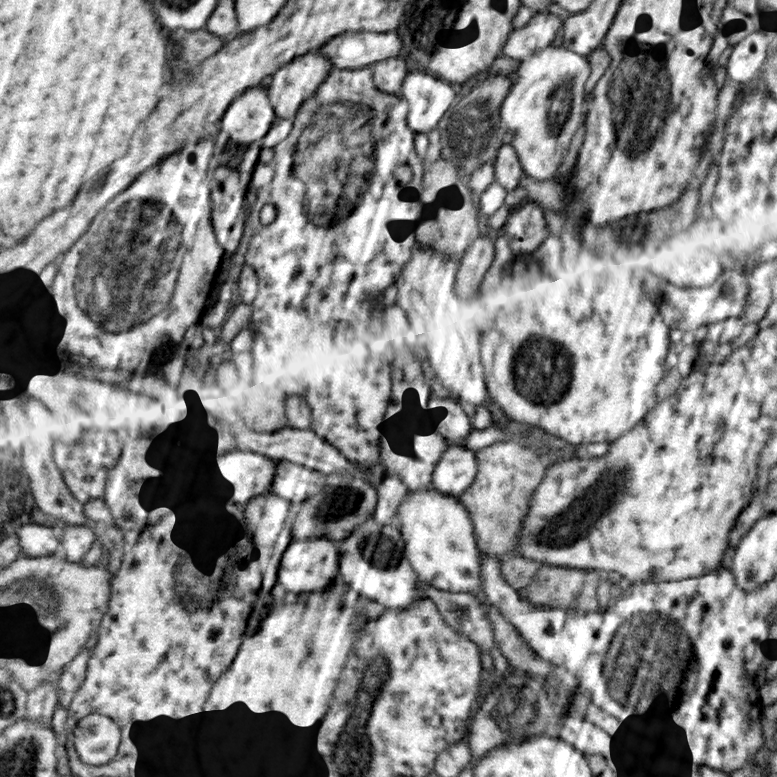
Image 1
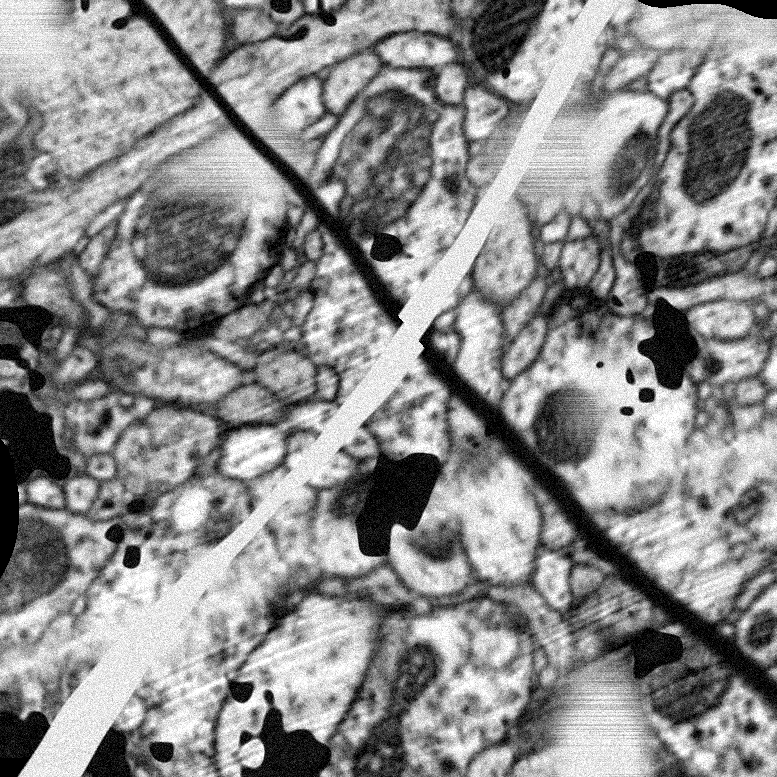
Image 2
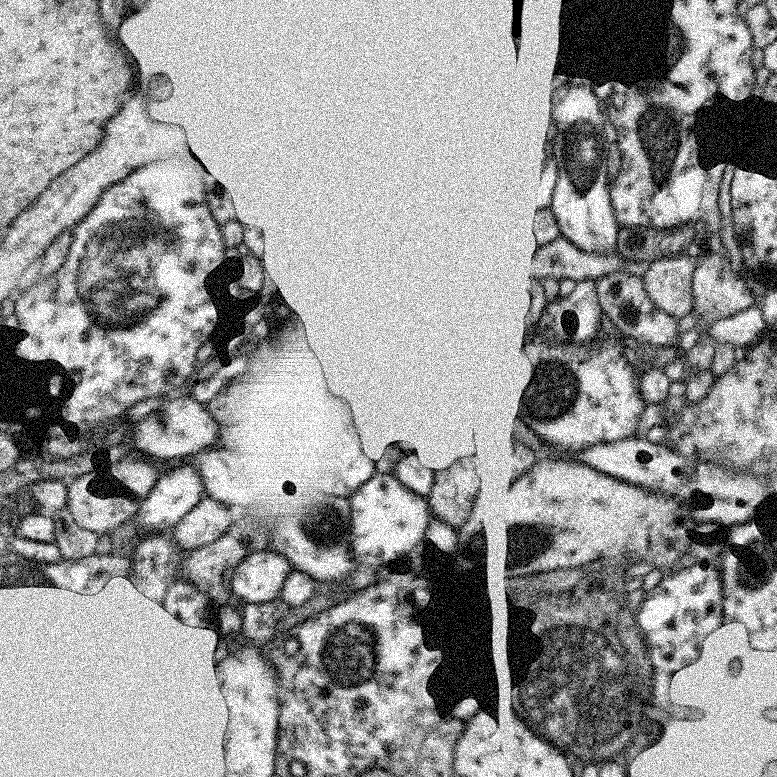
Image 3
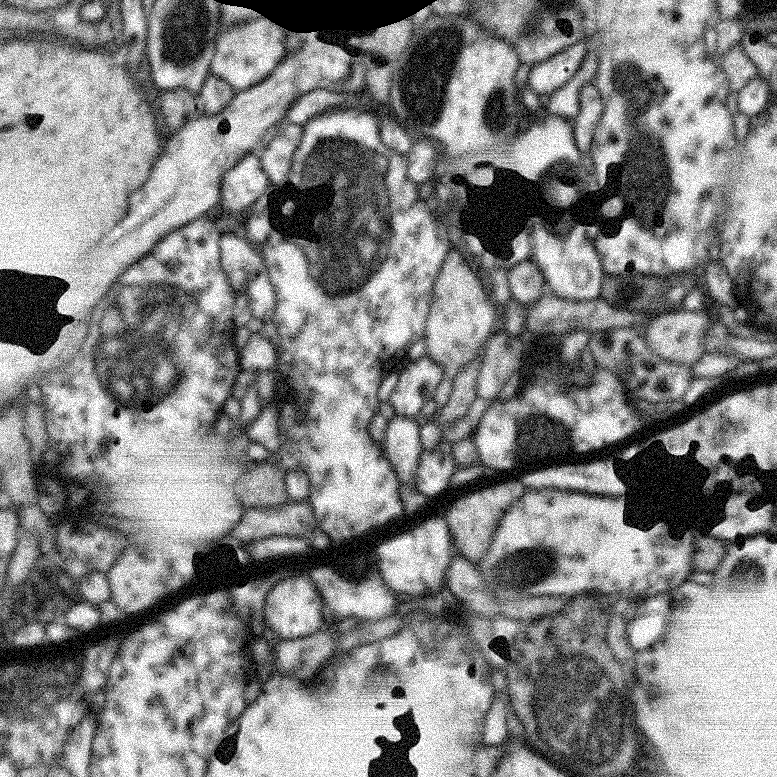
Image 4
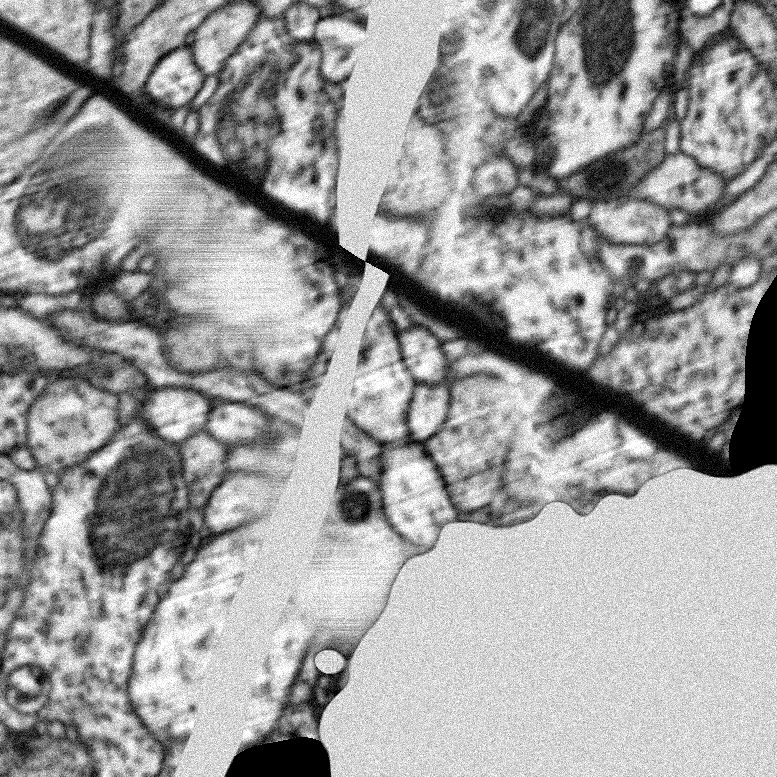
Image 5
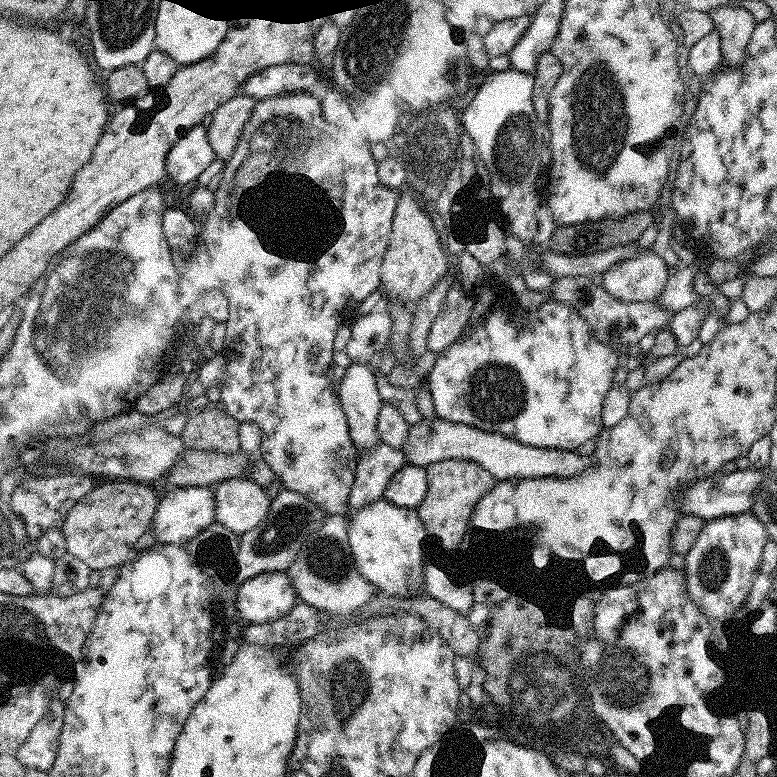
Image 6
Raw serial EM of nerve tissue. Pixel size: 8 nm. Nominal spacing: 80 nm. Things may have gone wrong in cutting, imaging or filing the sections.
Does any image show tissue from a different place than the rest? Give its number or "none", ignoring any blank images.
none

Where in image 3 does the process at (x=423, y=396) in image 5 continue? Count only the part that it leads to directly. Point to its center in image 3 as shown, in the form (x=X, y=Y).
(x=416, y=471)

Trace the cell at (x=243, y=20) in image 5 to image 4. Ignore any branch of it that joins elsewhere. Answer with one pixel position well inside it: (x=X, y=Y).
(x=279, y=158)

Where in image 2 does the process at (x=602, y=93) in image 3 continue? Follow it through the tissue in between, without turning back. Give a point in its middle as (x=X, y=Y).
(x=680, y=102)

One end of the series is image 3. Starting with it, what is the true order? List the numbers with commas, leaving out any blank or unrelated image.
3, 4, 6, 2, 1, 5

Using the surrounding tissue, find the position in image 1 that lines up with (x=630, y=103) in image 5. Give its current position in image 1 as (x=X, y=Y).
(x=663, y=162)

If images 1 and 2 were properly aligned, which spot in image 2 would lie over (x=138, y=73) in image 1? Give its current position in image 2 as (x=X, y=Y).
(x=194, y=51)

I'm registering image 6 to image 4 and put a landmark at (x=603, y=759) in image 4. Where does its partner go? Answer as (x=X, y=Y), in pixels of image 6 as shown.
(x=570, y=741)

